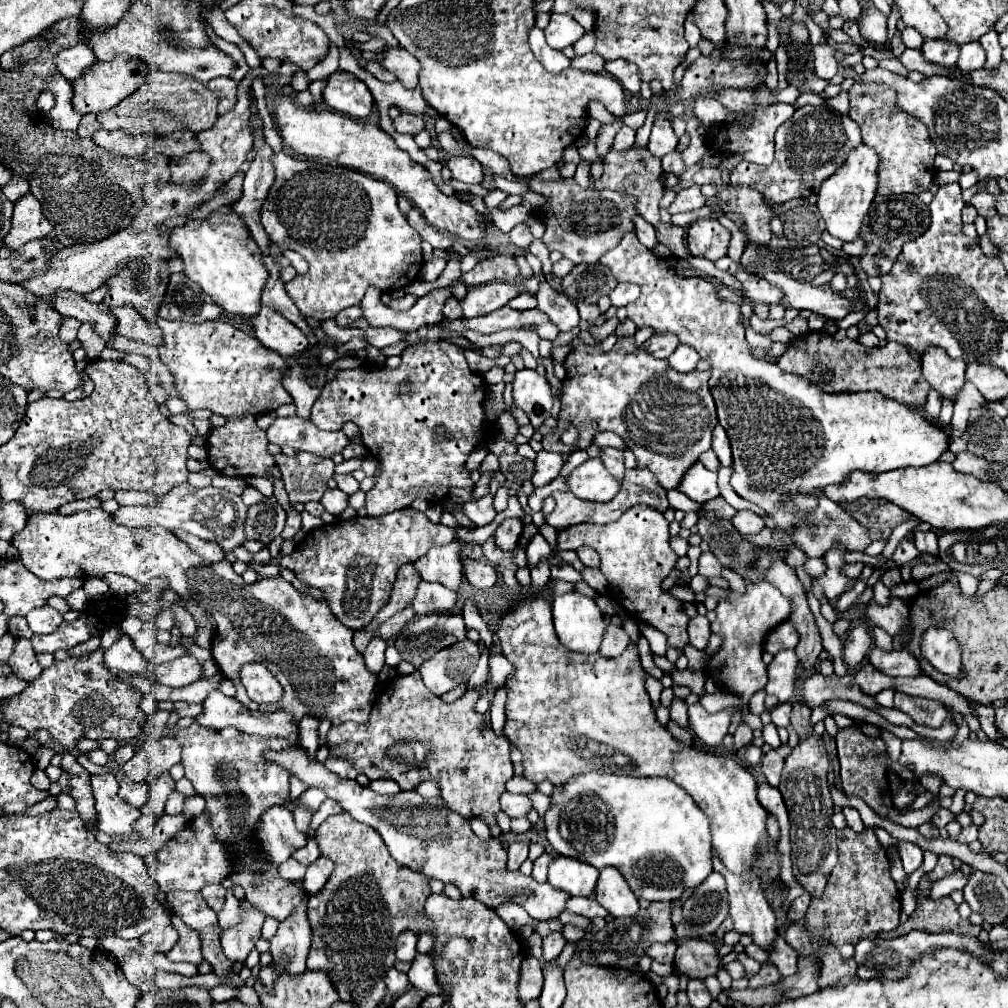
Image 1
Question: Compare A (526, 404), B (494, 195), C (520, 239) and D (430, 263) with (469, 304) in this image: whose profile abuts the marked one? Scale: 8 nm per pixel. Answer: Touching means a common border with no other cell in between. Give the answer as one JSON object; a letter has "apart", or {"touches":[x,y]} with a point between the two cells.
{"A":"apart","B":"apart","C":"apart","D":"apart"}

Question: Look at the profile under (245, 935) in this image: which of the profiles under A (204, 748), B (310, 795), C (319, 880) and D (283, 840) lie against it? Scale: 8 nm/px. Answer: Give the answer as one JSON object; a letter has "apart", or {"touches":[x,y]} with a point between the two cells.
{"A":{"touches":[261,911]},"B":"apart","C":"apart","D":"apart"}

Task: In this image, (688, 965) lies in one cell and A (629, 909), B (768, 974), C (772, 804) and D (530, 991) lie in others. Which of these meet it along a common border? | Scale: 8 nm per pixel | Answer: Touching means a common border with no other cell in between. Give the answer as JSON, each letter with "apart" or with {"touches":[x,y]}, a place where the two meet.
{"A":"apart","B":"apart","C":"apart","D":"apart"}

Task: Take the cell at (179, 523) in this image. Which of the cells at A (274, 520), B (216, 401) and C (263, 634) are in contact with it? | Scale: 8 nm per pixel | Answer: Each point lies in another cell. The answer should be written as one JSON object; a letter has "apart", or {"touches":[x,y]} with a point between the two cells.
{"A":{"touches":[245,523]},"B":"apart","C":{"touches":[140,526]}}

